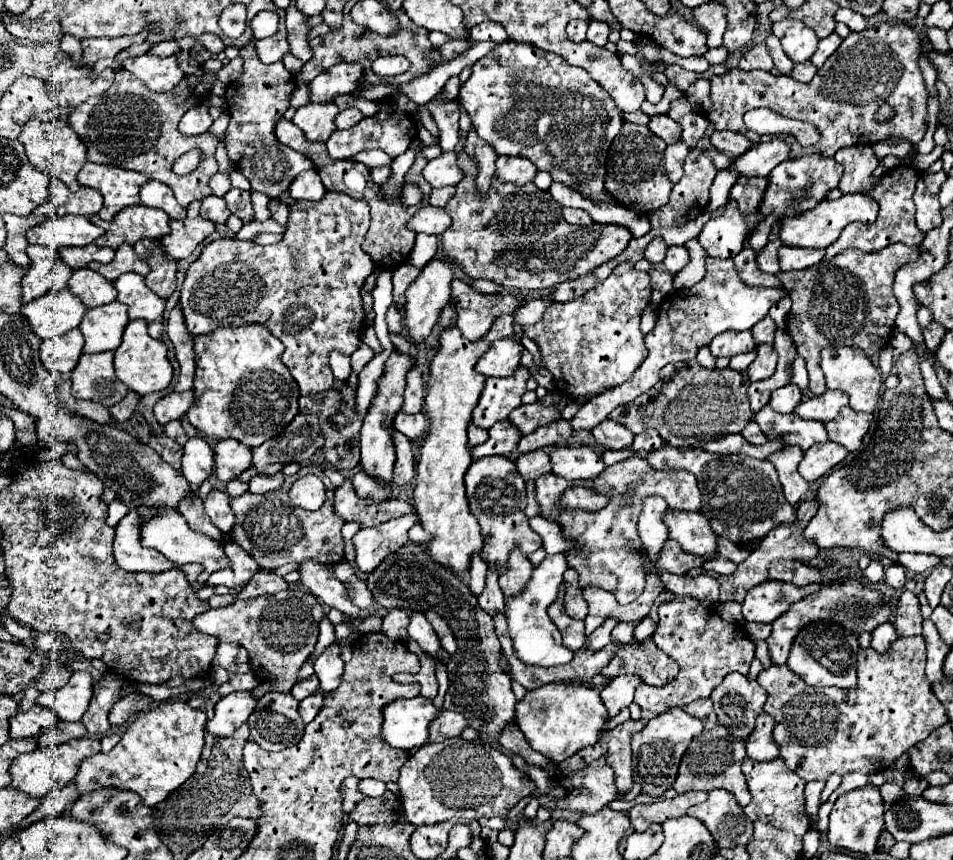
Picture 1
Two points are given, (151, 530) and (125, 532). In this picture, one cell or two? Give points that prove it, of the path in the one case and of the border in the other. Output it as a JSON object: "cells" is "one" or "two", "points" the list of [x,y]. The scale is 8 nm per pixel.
{"cells":"two","points":[[157,508],[159,511],[158,515],[143,522],[139,538],[144,547],[157,549],[169,560]]}

